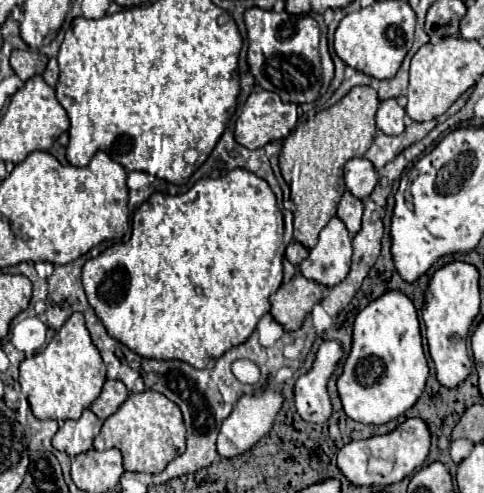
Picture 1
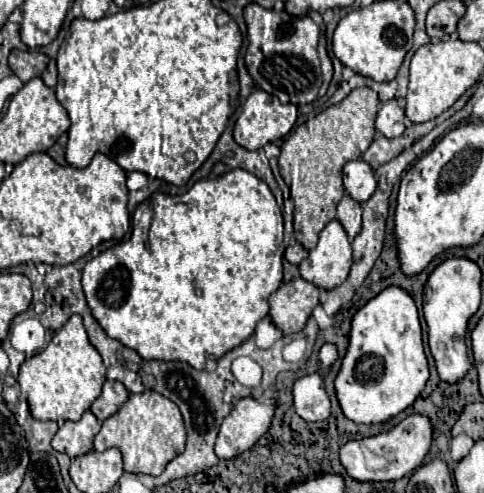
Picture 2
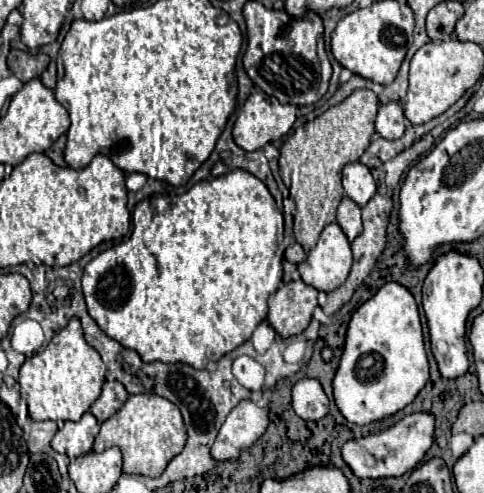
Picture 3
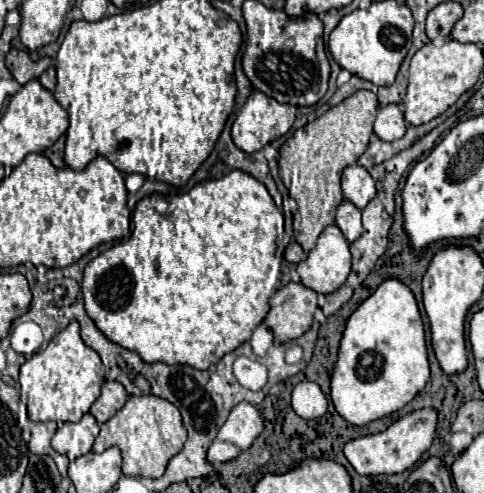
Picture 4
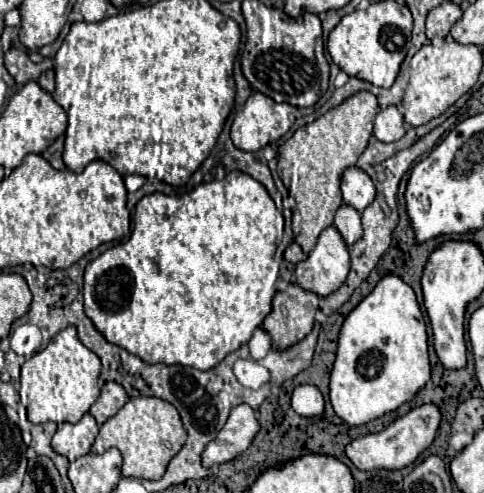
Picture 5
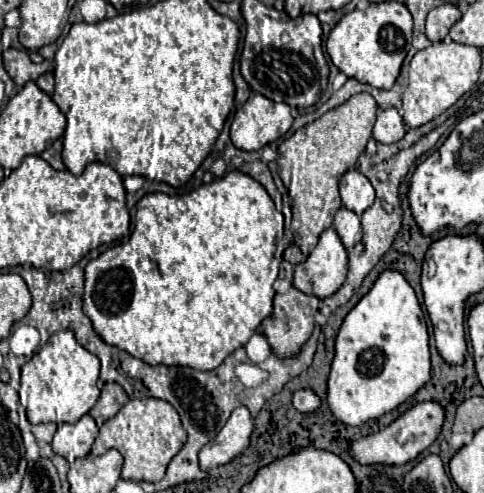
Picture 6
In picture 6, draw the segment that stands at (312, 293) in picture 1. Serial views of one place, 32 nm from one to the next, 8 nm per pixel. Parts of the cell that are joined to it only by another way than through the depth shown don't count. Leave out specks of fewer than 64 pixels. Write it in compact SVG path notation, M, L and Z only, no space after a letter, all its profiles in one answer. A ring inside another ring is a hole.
M294 286L286 294L276 294L274 296L274 312L260 326L262 334L266 334L266 338L268 338L274 354L284 358L284 356L296 354L302 348L302 344L310 338L310 334L314 330L314 314L318 310L318 302L320 300L316 296L308 296Z

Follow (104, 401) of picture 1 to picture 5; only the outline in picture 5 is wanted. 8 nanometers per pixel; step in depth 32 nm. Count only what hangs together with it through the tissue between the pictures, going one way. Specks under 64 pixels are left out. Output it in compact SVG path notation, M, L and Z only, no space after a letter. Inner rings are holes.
M106 382L102 386L100 398L92 404L90 414L96 418L96 422L102 426L108 418L112 418L124 404L128 402L128 394L118 382Z

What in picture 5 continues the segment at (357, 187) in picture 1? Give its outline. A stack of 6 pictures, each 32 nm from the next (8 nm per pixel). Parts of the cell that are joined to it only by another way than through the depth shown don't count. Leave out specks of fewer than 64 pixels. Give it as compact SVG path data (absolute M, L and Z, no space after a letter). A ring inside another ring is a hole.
M350 166L342 174L342 196L344 202L362 212L376 196L372 178L358 166Z

